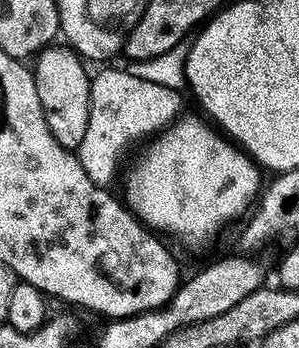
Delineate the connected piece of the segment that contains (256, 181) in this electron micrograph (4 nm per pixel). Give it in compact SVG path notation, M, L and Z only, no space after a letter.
M181 116L148 146L126 179L124 201L137 218L155 232L164 231L182 237L190 245L200 245L232 219L241 218L261 192L262 171L258 164L201 116Z

